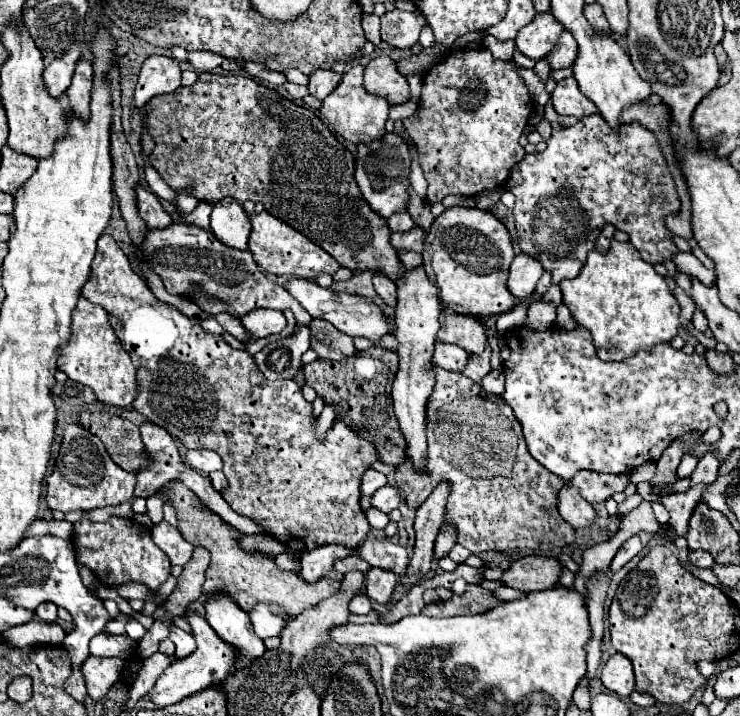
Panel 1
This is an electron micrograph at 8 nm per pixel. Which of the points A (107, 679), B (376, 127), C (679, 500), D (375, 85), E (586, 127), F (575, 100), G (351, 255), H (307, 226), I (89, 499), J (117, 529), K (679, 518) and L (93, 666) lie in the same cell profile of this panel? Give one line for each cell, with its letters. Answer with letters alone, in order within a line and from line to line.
A L
B
C K
D
E
F
G H
I
J

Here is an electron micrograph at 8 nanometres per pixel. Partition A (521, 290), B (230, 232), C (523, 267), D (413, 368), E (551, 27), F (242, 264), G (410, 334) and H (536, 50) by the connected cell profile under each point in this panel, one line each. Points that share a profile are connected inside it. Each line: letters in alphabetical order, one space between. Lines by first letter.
A C
B
D G
E H
F

